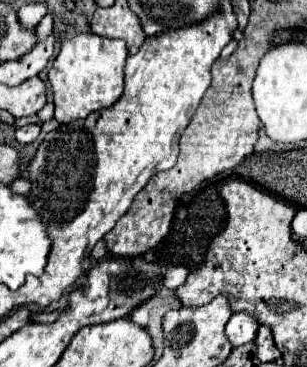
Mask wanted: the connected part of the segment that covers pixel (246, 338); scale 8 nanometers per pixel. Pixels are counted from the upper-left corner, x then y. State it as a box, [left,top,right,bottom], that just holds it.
[227,313,259,347]

